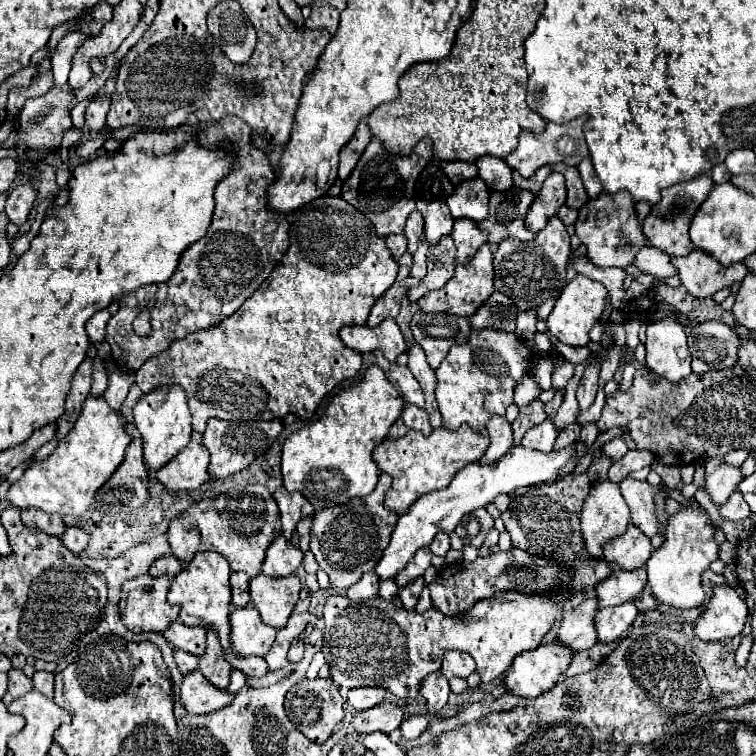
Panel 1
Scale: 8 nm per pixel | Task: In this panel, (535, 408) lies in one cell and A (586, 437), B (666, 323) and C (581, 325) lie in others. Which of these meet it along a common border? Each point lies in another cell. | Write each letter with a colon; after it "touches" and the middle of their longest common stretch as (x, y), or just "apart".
A: apart
B: apart
C: apart

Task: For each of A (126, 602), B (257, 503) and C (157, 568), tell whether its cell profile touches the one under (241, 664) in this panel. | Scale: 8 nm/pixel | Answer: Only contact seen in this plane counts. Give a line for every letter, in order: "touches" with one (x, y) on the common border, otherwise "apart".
A: touches (173, 603)
B: touches (211, 551)
C: touches (180, 572)

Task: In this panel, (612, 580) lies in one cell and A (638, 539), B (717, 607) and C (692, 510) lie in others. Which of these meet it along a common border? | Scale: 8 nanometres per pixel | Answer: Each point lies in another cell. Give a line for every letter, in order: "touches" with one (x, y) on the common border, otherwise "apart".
A: touches (628, 570)
B: apart
C: touches (646, 575)

